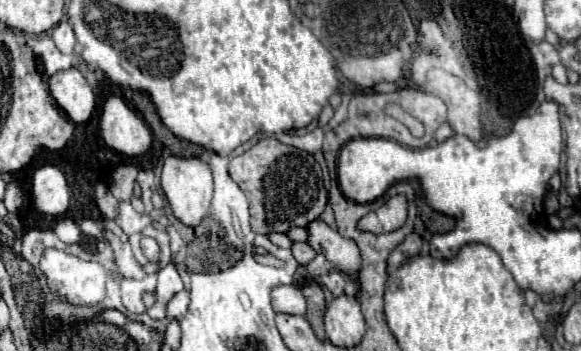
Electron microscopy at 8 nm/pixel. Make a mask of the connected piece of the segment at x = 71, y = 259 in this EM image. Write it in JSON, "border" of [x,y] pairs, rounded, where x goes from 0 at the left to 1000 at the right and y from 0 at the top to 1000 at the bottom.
{"border":[[[83,709],[69,738],[69,766],[107,852],[134,869],[165,869],[179,852],[179,766],[172,749]]]}

